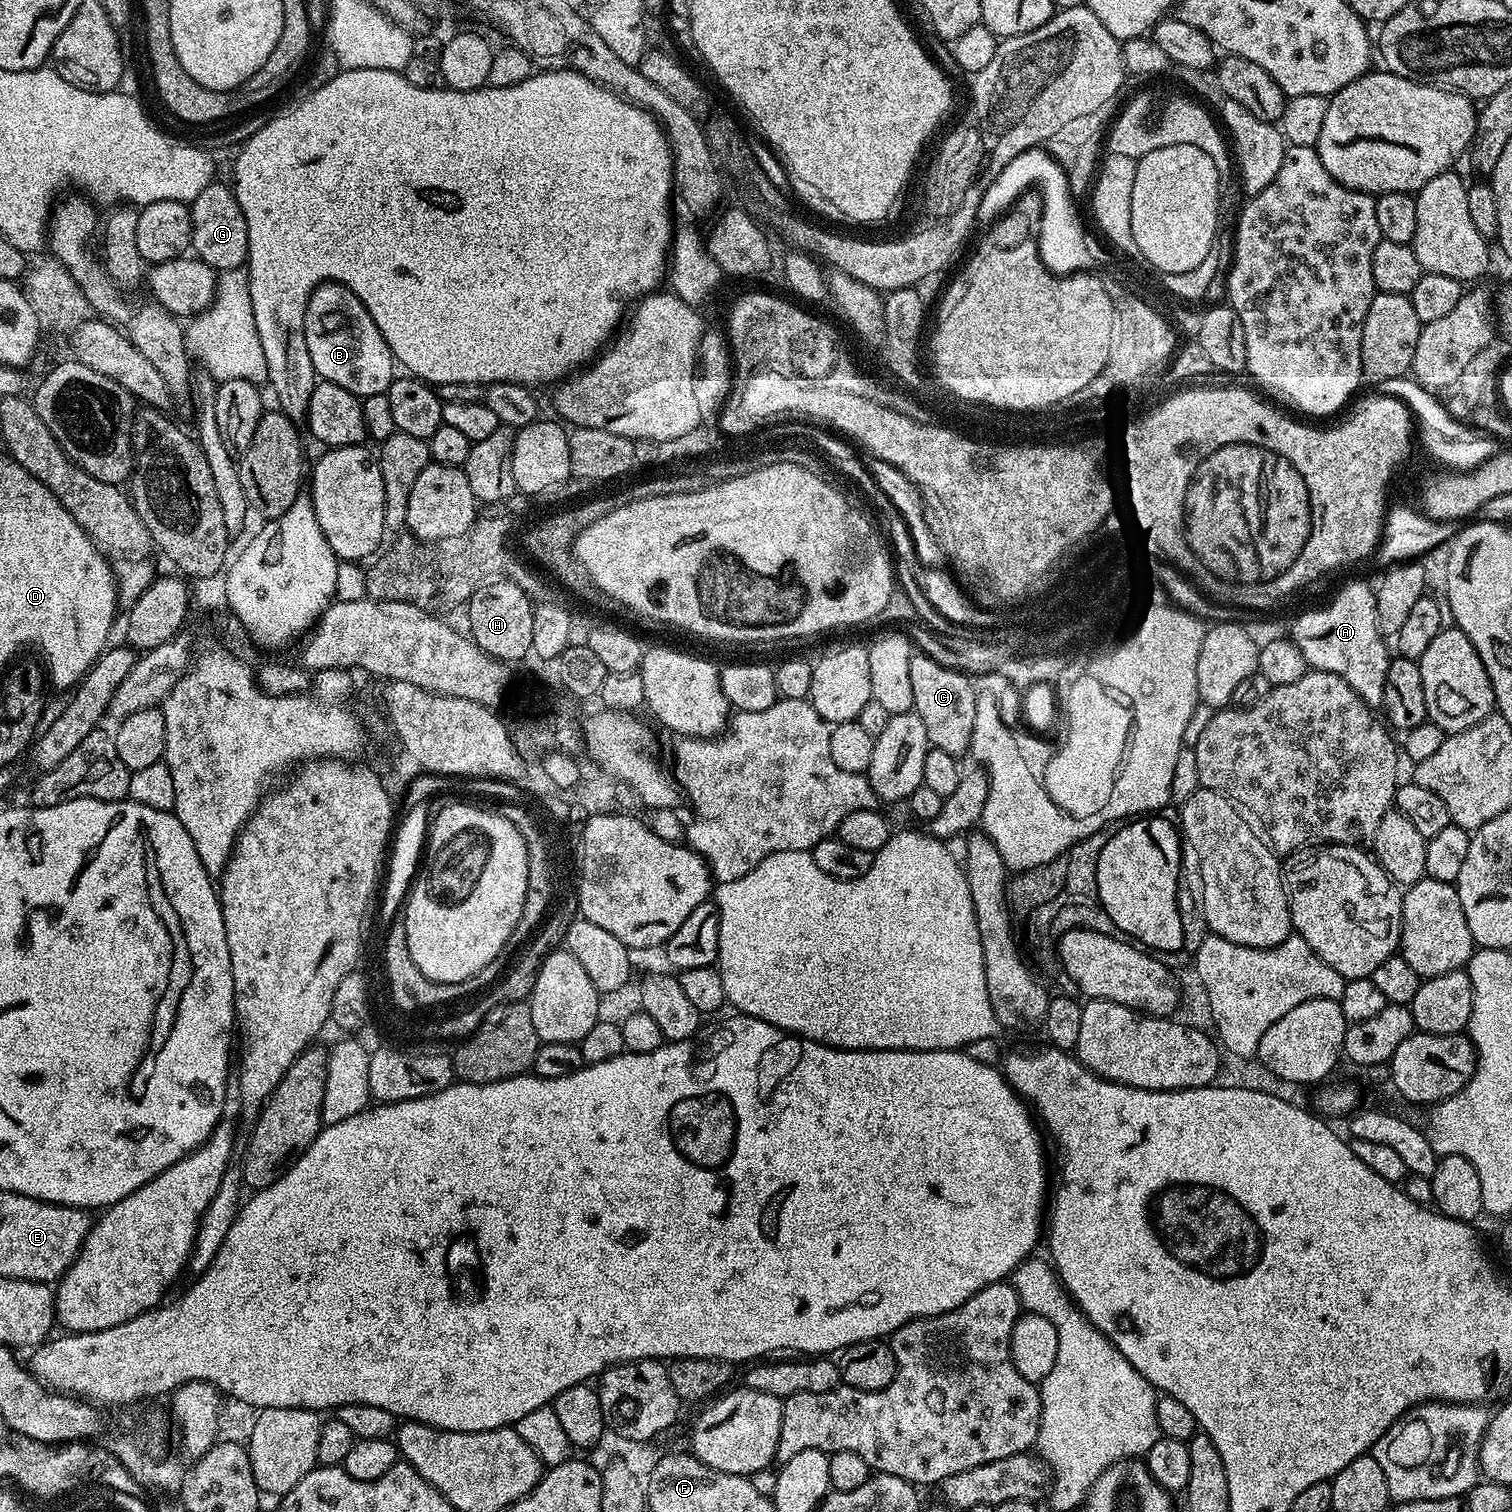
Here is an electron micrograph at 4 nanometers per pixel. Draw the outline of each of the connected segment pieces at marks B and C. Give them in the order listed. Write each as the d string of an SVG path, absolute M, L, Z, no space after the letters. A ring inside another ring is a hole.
M325 282L310 294L308 304L304 306L304 351L308 353L313 373L320 380L342 386L342 390L350 390L350 394L361 398L387 393L394 379L394 357L390 346L386 346L386 338L382 338L378 326L374 326L374 318L370 318L363 302L341 284Z
M913 654L910 658L910 687L914 689L914 711L922 718L926 726L929 745L946 750L946 754L963 757L971 746L971 734L974 733L974 716L977 689L967 675L947 668L938 661L923 654Z

